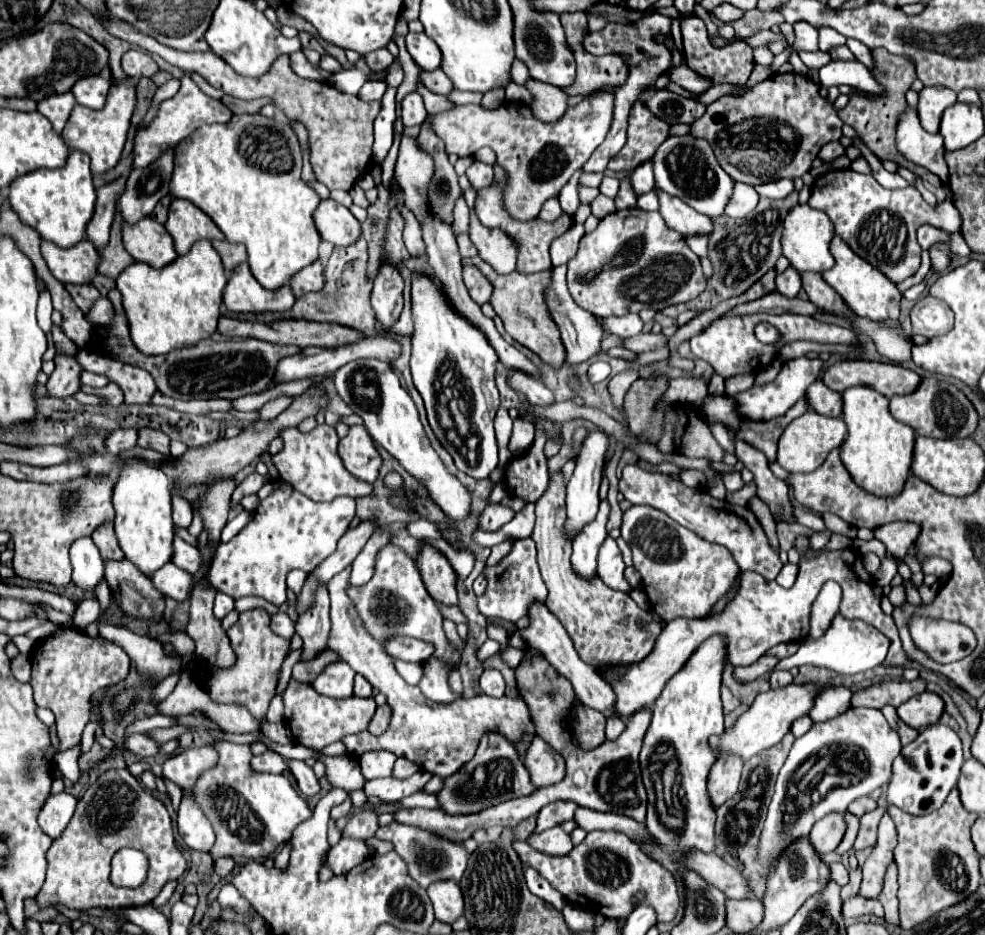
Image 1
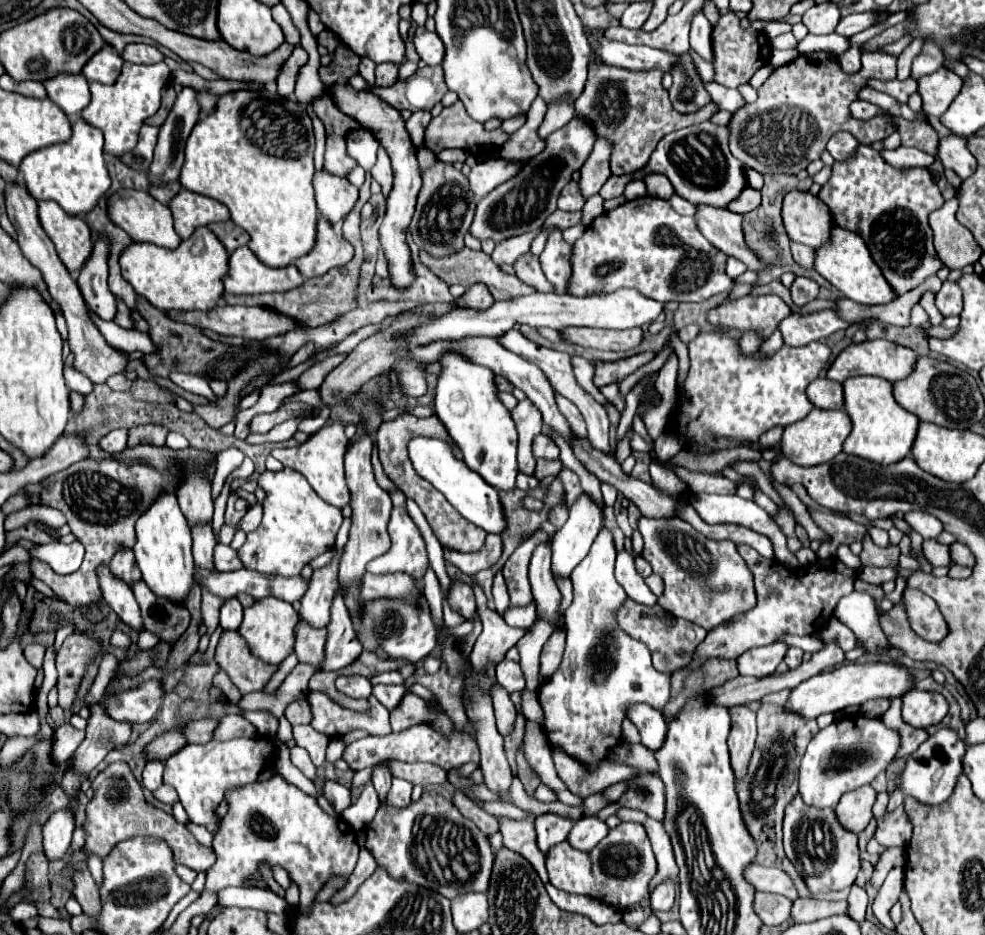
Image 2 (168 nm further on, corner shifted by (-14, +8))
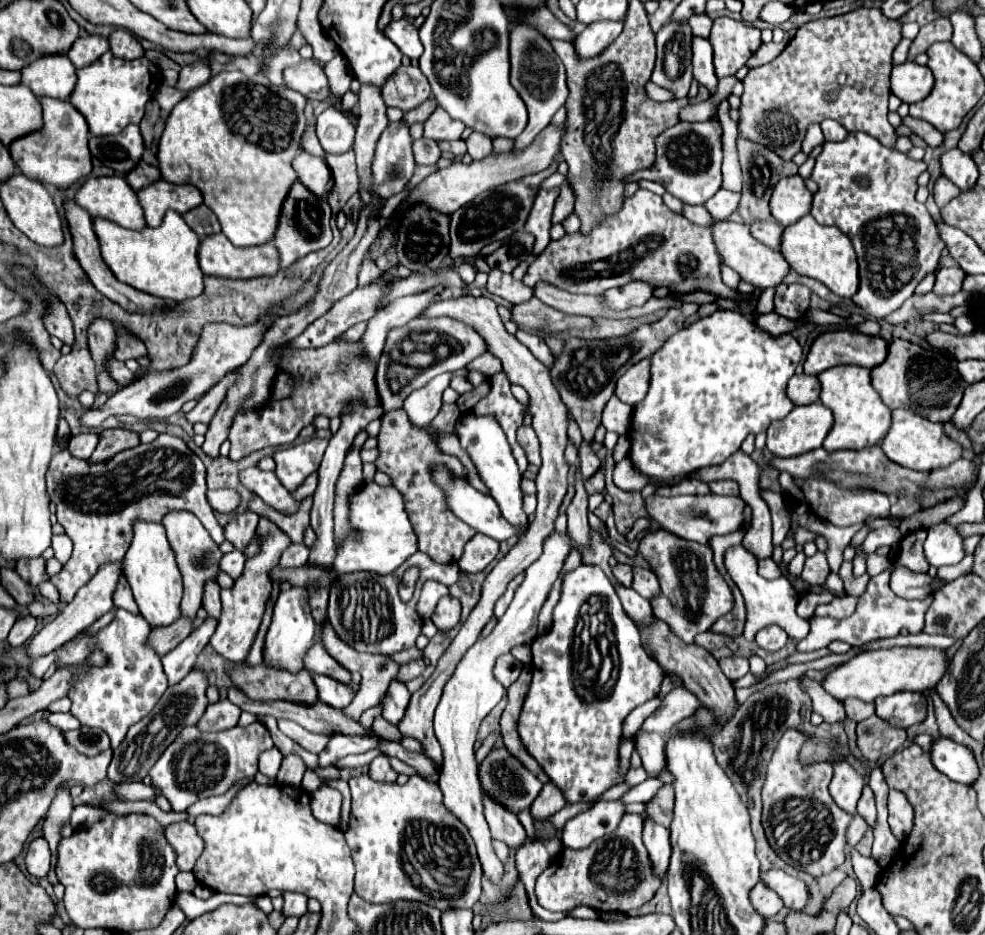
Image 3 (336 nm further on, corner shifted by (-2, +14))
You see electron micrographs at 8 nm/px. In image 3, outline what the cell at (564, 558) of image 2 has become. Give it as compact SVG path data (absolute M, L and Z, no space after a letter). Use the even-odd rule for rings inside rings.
M553 532L553 536L549 536L545 540L543 554L539 556L537 562L533 562L525 570L525 580L517 588L511 606L507 608L503 618L499 618L493 632L487 638L479 638L467 650L463 660L457 664L453 678L447 682L447 686L443 690L443 698L435 710L435 736L443 750L443 766L441 766L441 774L439 774L439 788L445 798L443 804L457 820L461 820L467 826L467 830L477 846L477 856L483 866L483 874L491 882L501 880L503 864L493 850L493 838L489 834L489 826L483 816L483 792L479 786L473 744L477 740L477 730L479 730L481 720L505 696L505 688L493 676L493 664L495 664L497 656L509 652L515 644L527 644L537 638L537 614L539 614L543 600L547 598L553 582L557 580L559 570L563 568L563 562L567 558L569 550L571 548L569 548L567 534Z

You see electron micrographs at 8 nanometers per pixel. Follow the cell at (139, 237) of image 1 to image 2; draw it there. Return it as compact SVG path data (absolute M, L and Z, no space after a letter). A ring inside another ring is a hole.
M121 190L109 200L109 216L111 220L121 226L135 242L149 242L157 244L169 250L175 250L181 244L181 238L175 234L173 228L173 214L167 206L161 202L155 202L149 192L139 192L139 190Z

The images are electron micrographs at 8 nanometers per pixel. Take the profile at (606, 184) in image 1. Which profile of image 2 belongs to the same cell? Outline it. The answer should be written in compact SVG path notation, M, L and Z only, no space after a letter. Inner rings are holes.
M631 180L627 182L625 190L623 190L623 198L625 200L633 200L633 198L639 198L639 196L645 196L645 182L643 180Z

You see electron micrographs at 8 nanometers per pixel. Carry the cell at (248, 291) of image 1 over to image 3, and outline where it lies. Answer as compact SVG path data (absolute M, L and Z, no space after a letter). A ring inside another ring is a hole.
M223 234L217 236L203 236L199 244L199 268L207 276L221 276L221 278L255 278L255 276L273 276L279 270L279 252L273 244L259 244L255 248L239 248L233 246Z

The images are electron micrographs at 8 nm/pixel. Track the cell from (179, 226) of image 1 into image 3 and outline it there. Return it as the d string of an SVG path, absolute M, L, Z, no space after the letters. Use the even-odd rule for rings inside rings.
M157 180L155 184L151 184L151 188L137 192L137 196L139 204L143 204L143 218L147 220L147 226L159 226L167 210L185 214L203 202L203 196L195 186L175 186L165 180Z

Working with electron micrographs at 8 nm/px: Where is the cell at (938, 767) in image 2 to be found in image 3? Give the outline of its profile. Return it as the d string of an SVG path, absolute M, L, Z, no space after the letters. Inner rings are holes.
M855 816L853 822L851 822L851 826L847 828L847 846L855 846L863 838L863 834L867 832L867 828L869 826L863 822L863 818Z

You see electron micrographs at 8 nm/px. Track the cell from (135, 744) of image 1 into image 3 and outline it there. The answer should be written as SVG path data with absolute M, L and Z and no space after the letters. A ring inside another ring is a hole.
M219 700L217 704L209 704L203 718L199 720L199 730L203 732L219 732L237 726L241 710L229 700Z

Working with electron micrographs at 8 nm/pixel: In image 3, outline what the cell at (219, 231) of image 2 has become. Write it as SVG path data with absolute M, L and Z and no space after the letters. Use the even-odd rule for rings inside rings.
M201 204L199 208L193 208L191 212L185 212L185 214L183 214L183 220L187 222L187 226L189 226L199 238L221 232L221 226L219 226L217 216L215 216L205 204Z

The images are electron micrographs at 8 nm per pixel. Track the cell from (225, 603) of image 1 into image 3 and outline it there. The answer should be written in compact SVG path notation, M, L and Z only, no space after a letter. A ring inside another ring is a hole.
M207 618L175 650L171 650L169 654L165 654L161 658L165 674L169 678L169 686L179 684L179 680L183 680L193 670L193 666L197 662L197 656L209 644L211 634L215 632L215 626L217 626L217 620L215 618Z

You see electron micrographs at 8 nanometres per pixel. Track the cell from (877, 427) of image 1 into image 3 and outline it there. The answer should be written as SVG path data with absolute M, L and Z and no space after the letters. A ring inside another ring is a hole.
M835 366L827 372L821 372L817 378L821 382L819 400L833 412L833 428L827 434L827 440L823 440L823 448L835 452L843 448L861 450L879 444L879 440L889 430L891 410L883 404L881 396L871 386L869 370L863 366Z

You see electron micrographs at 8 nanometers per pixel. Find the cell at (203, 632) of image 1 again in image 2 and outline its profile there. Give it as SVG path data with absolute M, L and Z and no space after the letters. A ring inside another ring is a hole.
M237 630L221 632L215 662L223 672L227 672L241 694L261 690L277 670L277 666L265 664L263 660L255 658L251 650L247 650L247 642L243 642L243 636L237 634Z

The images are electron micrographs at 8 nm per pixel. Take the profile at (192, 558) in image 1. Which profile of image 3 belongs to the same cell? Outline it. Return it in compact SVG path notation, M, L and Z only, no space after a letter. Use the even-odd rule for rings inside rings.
M233 550L233 552L225 554L225 556L223 556L223 560L221 560L219 564L221 564L221 570L223 570L225 574L229 574L233 580L237 580L237 578L243 574L245 556L243 556L243 552Z

